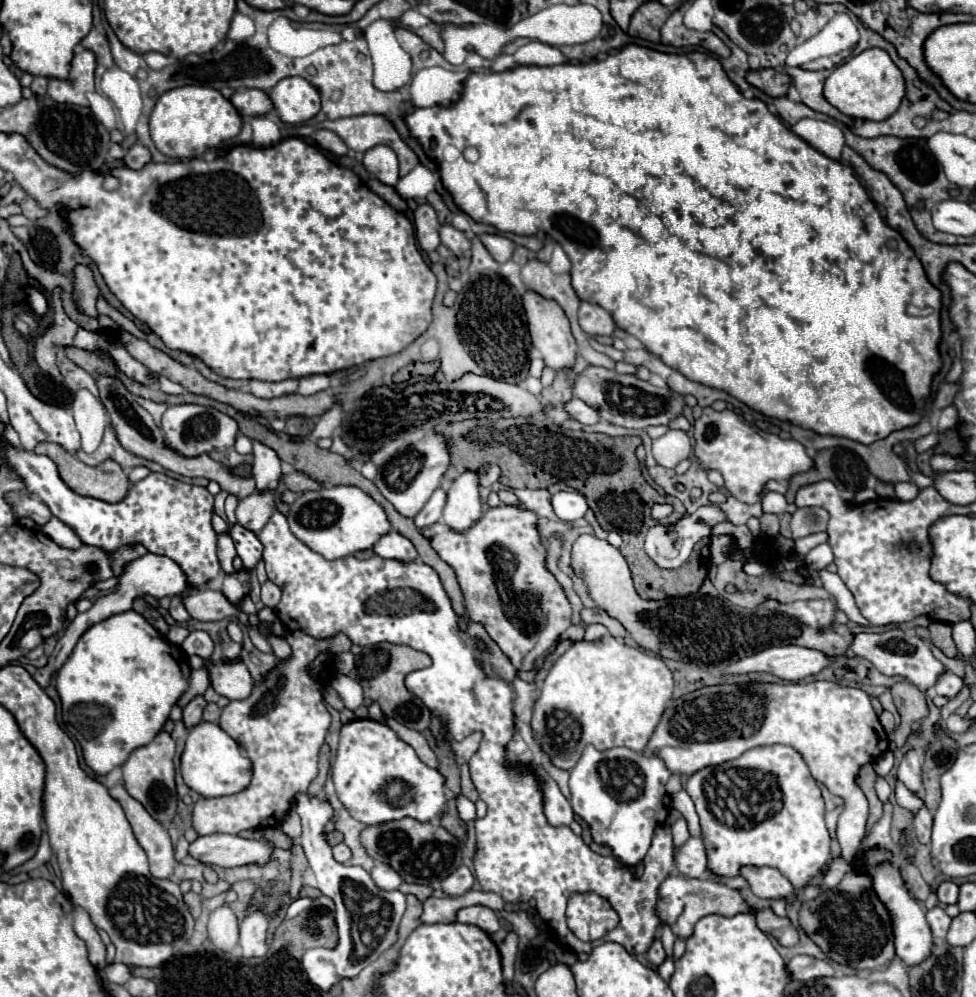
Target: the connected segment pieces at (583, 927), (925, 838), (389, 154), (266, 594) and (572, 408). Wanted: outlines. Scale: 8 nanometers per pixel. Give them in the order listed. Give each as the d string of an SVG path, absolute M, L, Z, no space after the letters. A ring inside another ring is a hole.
M595 894L572 895L566 920L570 930L583 941L601 939L619 923L611 905Z
M923 807L915 819L913 819L913 827L915 827L915 833L917 833L917 839L923 843L923 845L929 845L931 843L931 827L933 827L933 815L929 813L927 807Z
M373 147L371 151L365 151L363 165L369 173L373 173L381 183L385 185L395 185L399 179L397 173L397 155L391 151L391 147Z
M267 581L267 583L263 583L263 587L261 587L261 601L263 601L265 605L269 605L269 607L277 607L277 603L279 603L279 599L281 599L281 591L283 591L283 589L281 589L279 585Z
M571 399L571 401L567 401L567 403L565 403L565 413L567 413L571 419L575 419L575 421L579 421L579 423L585 423L585 425L593 425L593 423L599 421L597 409L591 407L591 405L587 405L587 403L583 403L581 399Z

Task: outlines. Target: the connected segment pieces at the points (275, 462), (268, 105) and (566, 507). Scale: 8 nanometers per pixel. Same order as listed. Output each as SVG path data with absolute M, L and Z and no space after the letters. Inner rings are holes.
M253 443L253 469L251 475L257 483L257 491L263 489L275 489L281 479L281 461L277 453L261 443Z
M243 89L243 91L235 91L235 95L231 97L231 103L235 105L235 109L247 117L247 115L267 115L273 111L273 103L269 99L269 95L265 91L259 89Z
M557 491L551 497L551 505L553 505L555 515L561 521L567 521L567 523L573 523L573 521L581 519L585 515L585 511L587 511L585 497L575 493L575 491Z

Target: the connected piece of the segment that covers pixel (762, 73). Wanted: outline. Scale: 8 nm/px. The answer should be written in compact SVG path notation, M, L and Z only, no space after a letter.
M757 69L747 73L747 83L761 89L763 93L771 97L783 97L787 95L787 89L791 85L791 77L777 69Z

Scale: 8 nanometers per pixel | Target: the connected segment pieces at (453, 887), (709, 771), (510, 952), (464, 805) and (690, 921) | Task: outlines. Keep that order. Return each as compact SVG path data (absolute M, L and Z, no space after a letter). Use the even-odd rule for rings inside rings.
M461 865L455 873L451 873L441 883L441 889L443 889L443 893L447 893L451 897L461 897L461 895L465 895L473 887L473 881L475 881L473 873L465 865Z
M767 745L755 747L743 753L735 761L721 763L719 767L705 767L687 779L685 791L695 803L695 811L701 823L701 839L707 851L707 873L713 877L739 877L737 871L741 865L745 867L775 867L779 869L795 889L801 889L811 881L811 877L819 875L829 859L829 831L825 827L825 805L821 797L821 789L813 779L803 757L787 745Z
M509 931L507 937L497 945L499 953L501 953L501 967L503 967L503 977L505 981L513 979L513 965L515 965L515 957L517 957L517 933Z
M463 795L457 797L457 811L459 811L459 817L461 817L465 823L469 823L469 821L475 819L475 805L473 805L469 799L465 799Z
M673 873L663 881L663 885L659 889L657 913L659 913L661 921L667 923L673 929L673 933L683 939L687 939L693 933L693 925L709 913L719 913L719 915L729 917L729 915L735 915L735 913L747 911L747 909L749 907L747 907L745 899L741 897L741 893L737 893L731 887L721 885L717 881L709 881L709 879L687 879L687 877Z

